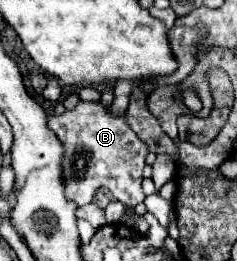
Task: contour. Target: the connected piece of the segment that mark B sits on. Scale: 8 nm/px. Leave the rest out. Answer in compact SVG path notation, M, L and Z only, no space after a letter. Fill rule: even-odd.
M101 100L79 104L63 114L49 114L49 128L65 144L65 176L67 194L79 206L89 204L97 188L109 188L111 194L125 206L137 206L145 194L141 190L143 166L149 154L147 144L129 128L125 114L113 114Z

